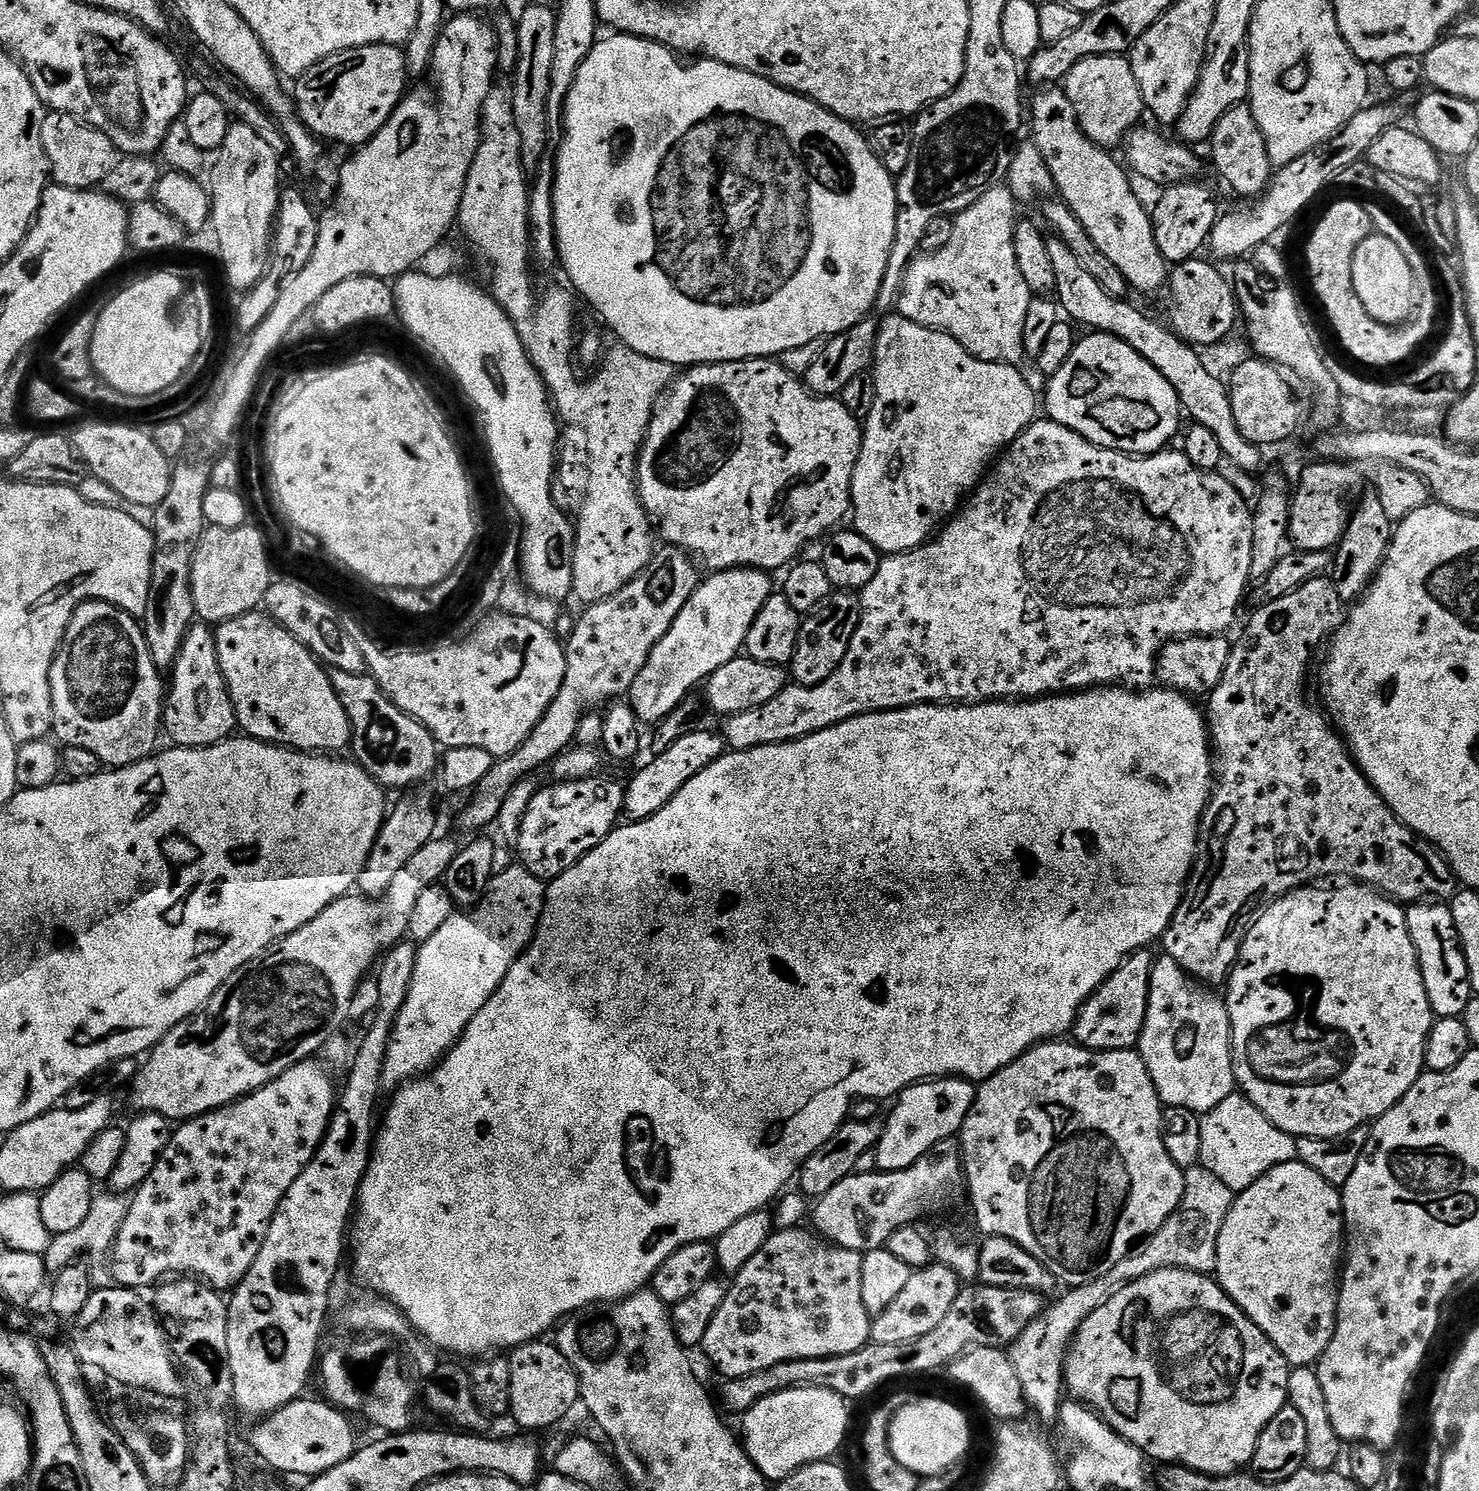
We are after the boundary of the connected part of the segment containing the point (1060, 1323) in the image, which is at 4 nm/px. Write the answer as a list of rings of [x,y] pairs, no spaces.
[[[1202,1166],[1187,1169],[1184,1174],[1182,1202],[1178,1210],[1170,1214],[1162,1230],[1158,1230],[1147,1240],[1141,1240],[1132,1253],[1122,1258],[1109,1273],[1100,1275],[1092,1282],[1067,1289],[1060,1300],[1047,1305],[1038,1318],[1009,1345],[1011,1364],[1022,1384],[1025,1403],[1042,1421],[1055,1423],[1059,1419],[1060,1405],[1064,1400],[1064,1364],[1081,1322],[1094,1310],[1104,1306],[1125,1284],[1144,1278],[1154,1270],[1185,1268],[1203,1276],[1215,1273],[1218,1234],[1222,1234],[1222,1222],[1226,1222],[1226,1214],[1233,1199],[1230,1186],[1224,1185],[1215,1174],[1210,1174],[1210,1170]]]

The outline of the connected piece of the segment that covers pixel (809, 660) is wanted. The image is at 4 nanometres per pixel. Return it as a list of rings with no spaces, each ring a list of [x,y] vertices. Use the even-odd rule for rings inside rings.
[[[833,590],[819,608],[801,619],[798,642],[790,665],[791,679],[807,688],[826,682],[826,678],[842,666],[842,658],[846,658],[846,650],[850,650],[850,638],[854,638],[859,621],[859,595],[852,590]]]

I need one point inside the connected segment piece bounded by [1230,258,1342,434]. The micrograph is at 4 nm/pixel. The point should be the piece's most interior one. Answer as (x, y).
(1276, 328)

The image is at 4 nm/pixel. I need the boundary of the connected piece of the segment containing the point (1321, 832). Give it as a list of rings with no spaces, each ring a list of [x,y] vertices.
[[[1316,576],[1298,586],[1298,590],[1294,590],[1294,594],[1286,594],[1286,598],[1278,598],[1277,600],[1269,600],[1267,604],[1259,605],[1255,609],[1257,612],[1253,614],[1248,620],[1248,625],[1240,632],[1240,637],[1235,637],[1232,649],[1230,650],[1230,662],[1226,662],[1226,671],[1222,673],[1222,682],[1218,682],[1218,686],[1207,697],[1206,703],[1206,723],[1210,733],[1210,747],[1214,757],[1214,787],[1211,796],[1208,797],[1208,804],[1204,807],[1204,817],[1200,820],[1200,838],[1196,842],[1196,861],[1192,863],[1192,872],[1188,876],[1188,885],[1184,888],[1184,901],[1178,906],[1178,910],[1174,914],[1174,918],[1170,922],[1170,926],[1164,932],[1162,937],[1163,955],[1174,958],[1174,962],[1178,962],[1178,966],[1182,966],[1182,970],[1187,972],[1194,980],[1203,982],[1208,986],[1217,986],[1216,984],[1223,985],[1227,981],[1228,975],[1232,972],[1232,968],[1236,965],[1236,959],[1240,953],[1240,943],[1244,941],[1244,935],[1248,933],[1250,921],[1261,911],[1262,906],[1267,905],[1269,902],[1276,900],[1280,896],[1285,896],[1287,892],[1293,892],[1295,888],[1302,888],[1311,885],[1313,882],[1320,882],[1323,876],[1348,876],[1349,881],[1367,884],[1369,888],[1375,888],[1376,891],[1384,893],[1385,896],[1399,902],[1404,906],[1411,906],[1417,902],[1427,901],[1429,898],[1448,898],[1457,891],[1458,881],[1452,872],[1452,867],[1448,865],[1448,859],[1442,855],[1429,840],[1423,840],[1420,835],[1414,830],[1406,827],[1401,820],[1390,810],[1390,806],[1382,798],[1382,794],[1378,794],[1378,790],[1374,790],[1374,786],[1364,777],[1364,771],[1356,765],[1356,760],[1353,758],[1351,752],[1348,750],[1348,745],[1344,743],[1344,737],[1340,735],[1339,731],[1334,727],[1331,719],[1319,707],[1312,708],[1312,704],[1308,701],[1308,671],[1312,668],[1312,655],[1319,650],[1320,647],[1325,647],[1326,641],[1339,630],[1340,625],[1344,623],[1346,615],[1346,602],[1342,598],[1338,598],[1338,590],[1334,586],[1334,582],[1327,576]]]

